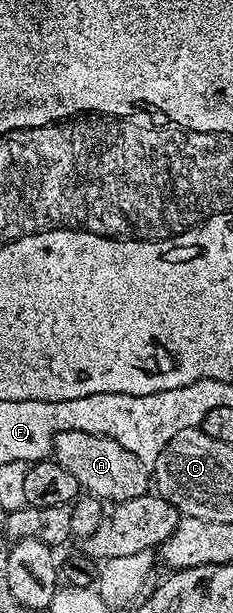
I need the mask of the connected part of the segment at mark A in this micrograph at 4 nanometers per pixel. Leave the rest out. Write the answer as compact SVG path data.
M63 431L53 437L51 457L75 478L77 486L86 494L100 497L102 502L126 501L150 492L150 470L139 459L135 459L131 451L119 447L119 443L109 437L98 437L95 433L83 431Z

